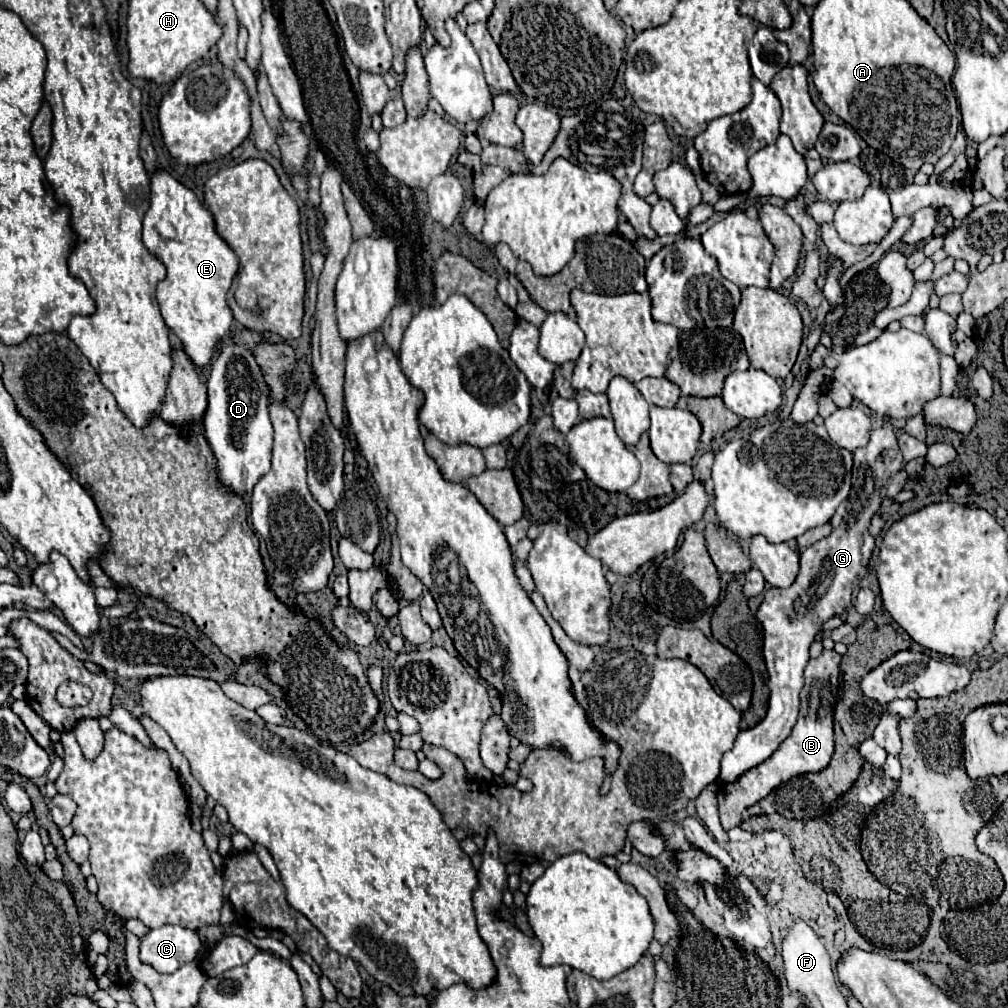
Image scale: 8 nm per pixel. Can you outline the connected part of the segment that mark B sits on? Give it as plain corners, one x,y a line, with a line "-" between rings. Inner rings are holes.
823,650
821,656
809,658
805,668
805,686
801,690
801,710
791,736
779,746
779,750
775,750
775,754
771,754
771,758
747,770
747,774
741,774
735,782
719,788
717,800
723,830
739,826
743,812
755,802
763,800
781,782
799,774
821,772
829,764
833,756
833,708
839,688
839,662
841,656
835,650
-
821,682
827,682
827,686
823,686

